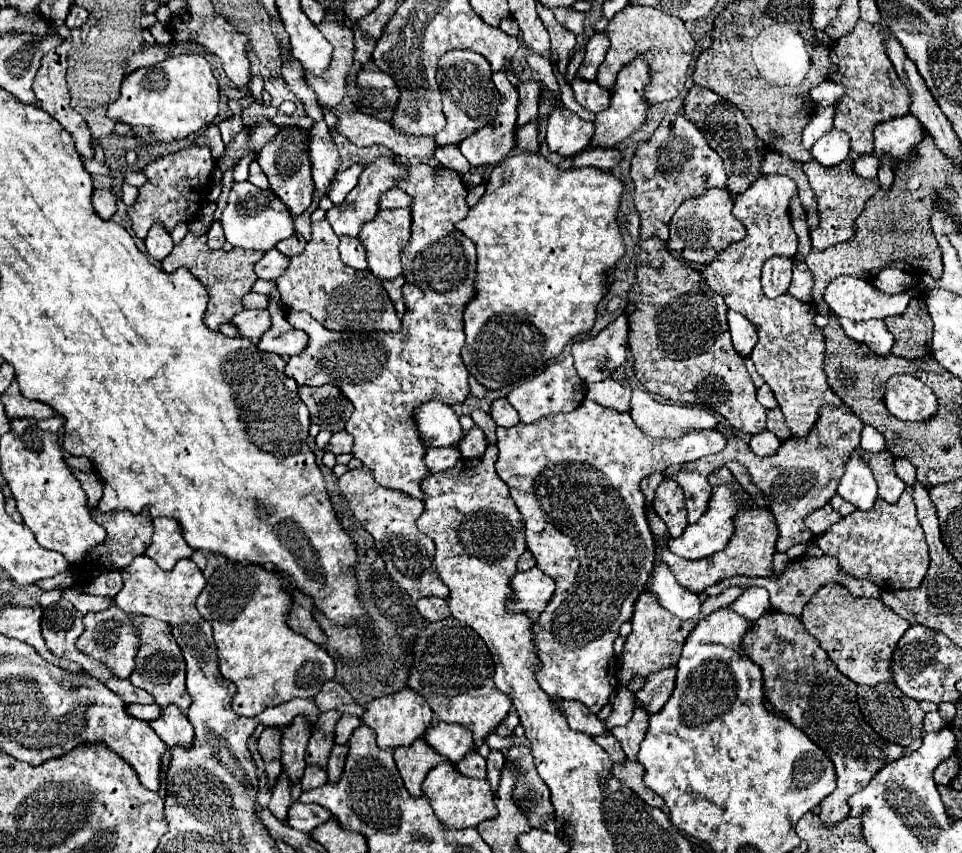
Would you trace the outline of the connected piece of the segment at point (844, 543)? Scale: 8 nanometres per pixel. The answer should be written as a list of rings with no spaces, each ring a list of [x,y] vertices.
[[[896,458],[896,474],[906,482],[906,490],[902,492],[898,502],[888,504],[886,500],[876,498],[870,510],[854,510],[822,536],[814,536],[812,540],[816,546],[822,548],[824,554],[838,558],[842,572],[856,578],[866,578],[878,584],[882,590],[918,588],[928,570],[928,544],[922,536],[922,526],[918,524],[912,502],[916,468],[910,460]]]

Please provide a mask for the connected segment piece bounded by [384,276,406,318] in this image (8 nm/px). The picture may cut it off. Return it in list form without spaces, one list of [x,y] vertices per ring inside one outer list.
[[[398,276],[398,278],[394,278],[392,282],[384,282],[384,288],[386,288],[388,296],[392,298],[392,302],[394,302],[396,312],[398,312],[400,318],[404,318],[404,312],[406,312],[406,306],[404,306],[404,300],[402,300],[402,286],[404,286],[404,284],[406,284],[404,276]]]

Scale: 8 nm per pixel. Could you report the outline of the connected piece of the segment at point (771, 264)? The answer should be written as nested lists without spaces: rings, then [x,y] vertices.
[[[772,256],[762,266],[762,288],[768,298],[776,298],[784,294],[790,286],[792,278],[792,258],[788,256]]]

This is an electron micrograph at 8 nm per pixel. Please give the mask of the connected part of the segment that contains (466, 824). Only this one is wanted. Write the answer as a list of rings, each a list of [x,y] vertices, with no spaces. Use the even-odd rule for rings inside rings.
[[[444,762],[432,768],[422,784],[422,792],[430,798],[430,804],[436,812],[436,816],[444,822],[448,828],[476,828],[480,822],[494,818],[498,814],[494,804],[494,792],[490,790],[490,784],[486,780],[466,778],[458,770],[454,770],[454,762]]]

